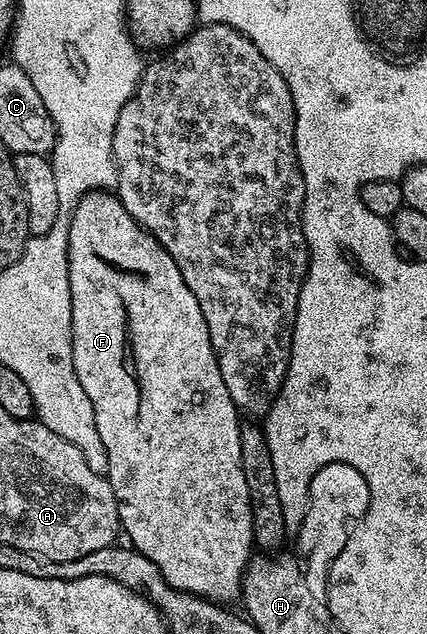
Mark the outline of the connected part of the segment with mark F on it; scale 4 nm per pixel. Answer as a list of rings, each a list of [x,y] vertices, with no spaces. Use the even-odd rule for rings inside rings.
[[[90,191],[78,203],[69,215],[68,229],[68,285],[72,301],[72,365],[76,369],[76,377],[80,377],[80,386],[88,393],[88,401],[92,401],[92,409],[96,413],[96,430],[104,441],[104,449],[108,453],[108,469],[106,478],[112,485],[112,493],[118,502],[118,522],[124,535],[127,535],[129,546],[133,547],[162,574],[162,580],[173,589],[184,595],[196,595],[199,599],[208,599],[219,605],[230,605],[242,594],[242,575],[246,565],[252,558],[254,546],[254,530],[252,529],[252,509],[248,497],[248,485],[244,482],[244,469],[240,469],[240,433],[243,424],[238,423],[240,412],[235,407],[228,393],[228,385],[224,385],[224,377],[220,373],[220,365],[216,361],[216,353],[212,341],[208,337],[208,325],[204,321],[204,313],[200,313],[200,305],[196,297],[192,297],[192,289],[184,285],[184,277],[180,277],[180,269],[176,269],[176,261],[156,241],[156,237],[143,229],[124,209],[121,199],[110,191]]]

